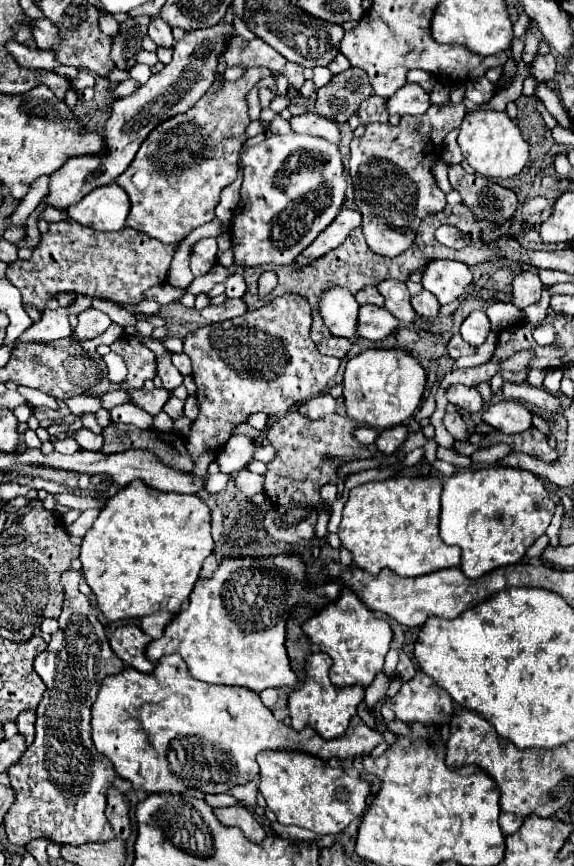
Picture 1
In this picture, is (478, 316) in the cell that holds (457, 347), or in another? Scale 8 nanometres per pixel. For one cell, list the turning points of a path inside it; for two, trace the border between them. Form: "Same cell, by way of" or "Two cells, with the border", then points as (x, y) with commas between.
Two cells, with the border (459, 331), (461, 337), (469, 345), (472, 345), (473, 347), (477, 348)

